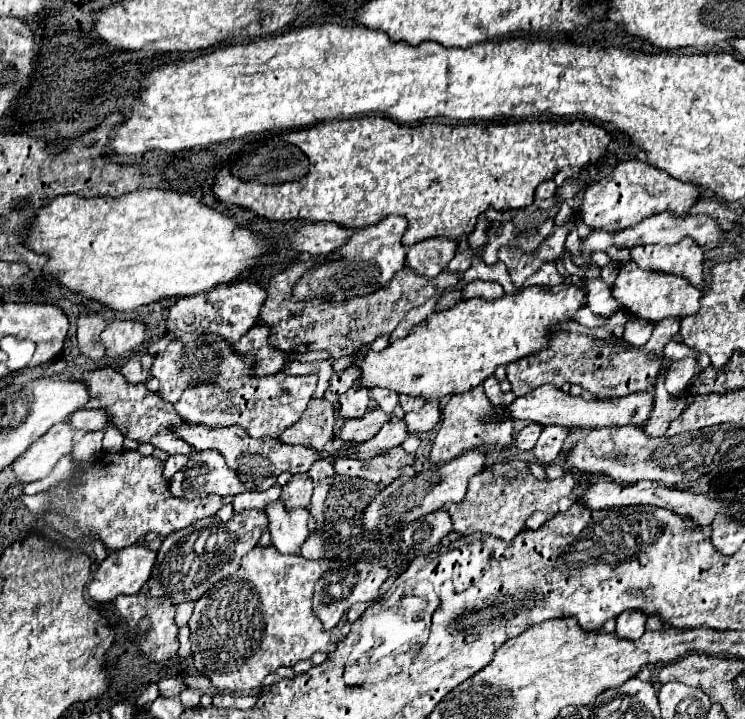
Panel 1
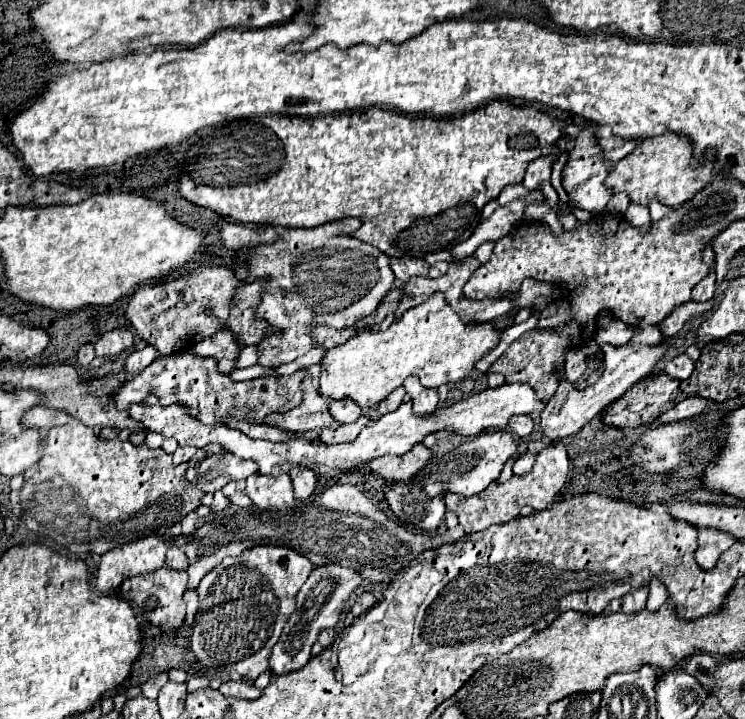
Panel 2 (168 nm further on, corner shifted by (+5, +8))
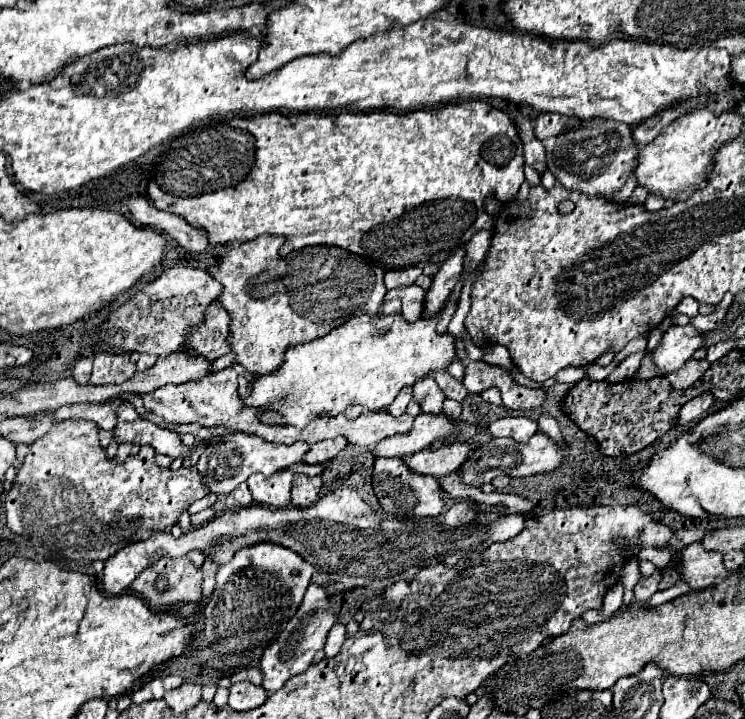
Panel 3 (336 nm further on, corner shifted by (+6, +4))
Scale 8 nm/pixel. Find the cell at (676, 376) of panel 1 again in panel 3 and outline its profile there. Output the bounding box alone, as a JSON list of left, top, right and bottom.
[666,358,710,390]

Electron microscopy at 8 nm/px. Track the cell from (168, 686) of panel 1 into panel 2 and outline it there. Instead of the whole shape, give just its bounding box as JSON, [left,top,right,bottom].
[141,672,167,700]

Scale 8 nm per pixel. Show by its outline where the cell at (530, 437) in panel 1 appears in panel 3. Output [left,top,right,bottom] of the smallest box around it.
[488,418,538,442]

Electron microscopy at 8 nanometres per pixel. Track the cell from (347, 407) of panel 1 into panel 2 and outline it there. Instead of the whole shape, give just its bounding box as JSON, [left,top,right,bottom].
[331,400,361,424]

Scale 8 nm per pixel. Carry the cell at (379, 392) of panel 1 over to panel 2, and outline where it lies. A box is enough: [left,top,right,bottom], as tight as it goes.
[377,386,405,414]

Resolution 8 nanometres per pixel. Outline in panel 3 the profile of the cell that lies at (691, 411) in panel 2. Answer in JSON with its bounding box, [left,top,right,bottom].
[678,392,714,424]

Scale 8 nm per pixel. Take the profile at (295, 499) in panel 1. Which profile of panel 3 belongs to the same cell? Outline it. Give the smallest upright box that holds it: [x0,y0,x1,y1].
[292,474,322,506]

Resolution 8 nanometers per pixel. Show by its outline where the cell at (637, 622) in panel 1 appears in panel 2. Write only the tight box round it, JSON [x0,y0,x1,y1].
[621,586,649,614]

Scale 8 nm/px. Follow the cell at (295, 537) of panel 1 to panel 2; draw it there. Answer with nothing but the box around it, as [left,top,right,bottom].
[247,474,295,510]

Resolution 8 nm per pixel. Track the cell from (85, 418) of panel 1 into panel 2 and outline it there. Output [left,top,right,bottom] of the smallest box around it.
[21,406,69,430]

